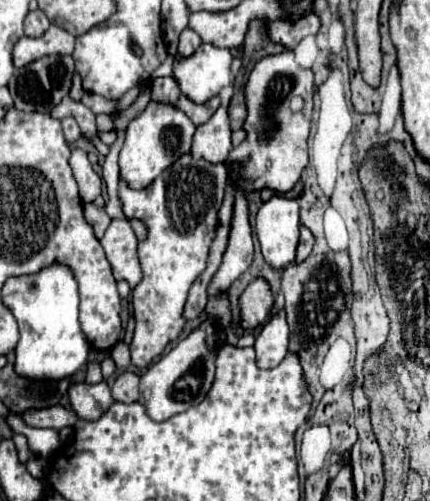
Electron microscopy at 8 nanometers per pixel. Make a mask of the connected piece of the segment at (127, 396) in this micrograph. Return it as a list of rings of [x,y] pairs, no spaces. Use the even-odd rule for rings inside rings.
[[[123,373],[111,387],[111,395],[121,403],[135,403],[139,399],[139,375]]]

